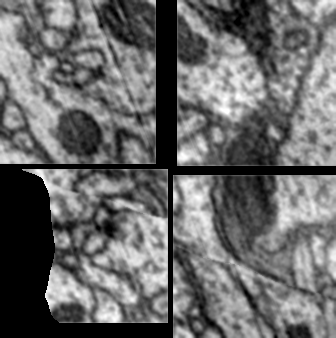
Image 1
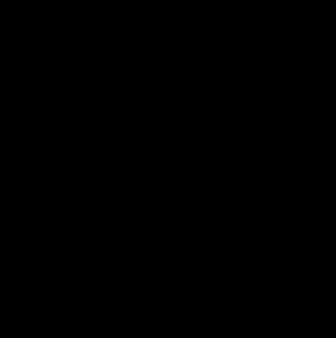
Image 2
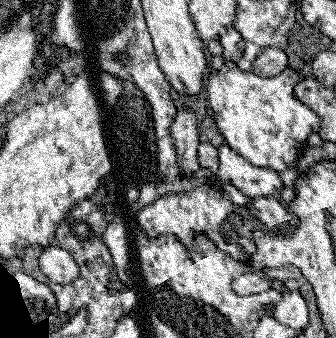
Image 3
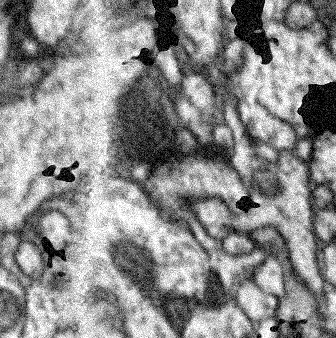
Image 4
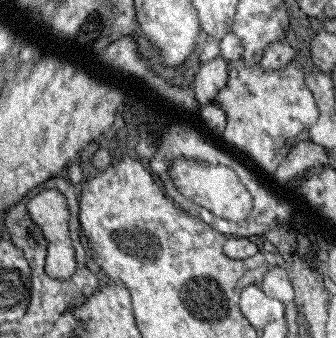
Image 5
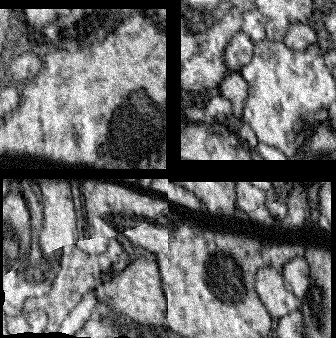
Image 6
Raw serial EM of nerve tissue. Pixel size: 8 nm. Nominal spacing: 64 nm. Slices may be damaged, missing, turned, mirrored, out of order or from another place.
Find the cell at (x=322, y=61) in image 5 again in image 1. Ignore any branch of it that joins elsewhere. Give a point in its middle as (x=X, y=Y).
(x=109, y=312)

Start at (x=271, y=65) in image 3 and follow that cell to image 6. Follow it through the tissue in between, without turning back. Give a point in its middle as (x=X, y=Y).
(x=300, y=36)

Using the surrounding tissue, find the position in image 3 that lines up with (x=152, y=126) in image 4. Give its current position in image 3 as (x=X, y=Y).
(x=141, y=148)

